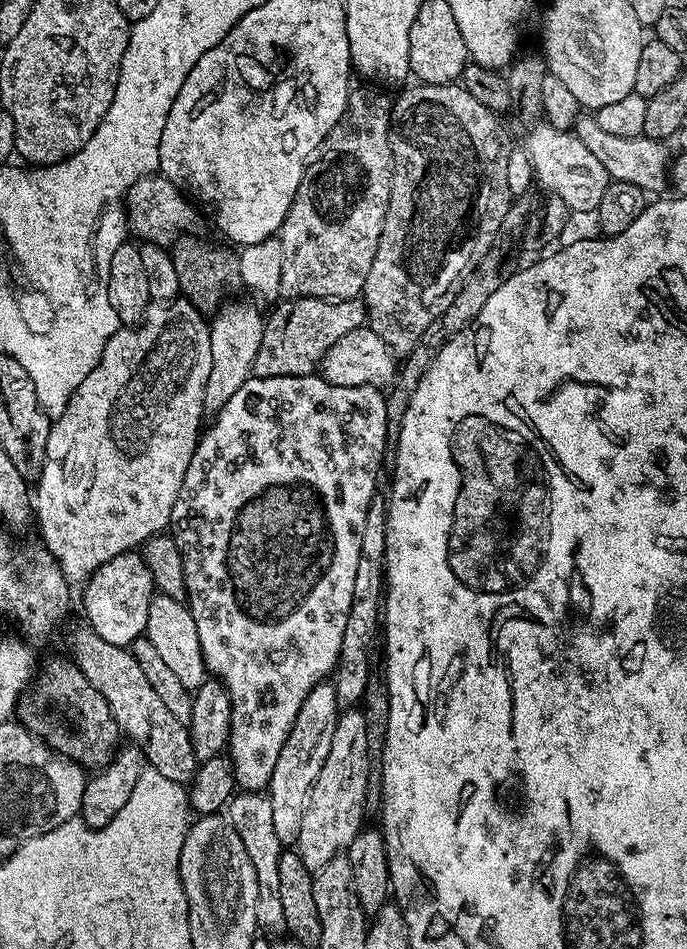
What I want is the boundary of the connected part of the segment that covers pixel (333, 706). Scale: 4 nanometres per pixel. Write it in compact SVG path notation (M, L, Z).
M335 683L316 684L314 690L306 694L306 702L302 702L302 710L298 710L298 718L294 718L294 726L282 746L282 754L278 754L278 762L274 762L274 774L266 795L274 809L274 834L278 834L281 845L295 845L302 830L302 814L306 810L308 795L318 778L318 770L322 770L322 762L326 762L326 754L330 754L330 742L334 742L334 730L341 711L340 703L336 701Z

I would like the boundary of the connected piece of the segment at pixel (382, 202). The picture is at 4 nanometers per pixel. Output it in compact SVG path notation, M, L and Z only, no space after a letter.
M356 86L349 91L348 105L342 118L334 126L334 130L330 130L330 134L324 140L323 151L305 168L304 177L298 186L298 194L294 194L290 210L279 230L278 237L282 244L281 293L285 297L315 296L331 298L334 301L346 300L359 297L366 286L366 274L370 274L370 266L374 263L374 254L378 254L378 240L382 238L382 226L386 222L386 210L390 206L390 190L394 178L394 158L392 157L392 105L394 100L391 95L388 97L386 93L379 92L381 90L379 87L364 87L368 88Z

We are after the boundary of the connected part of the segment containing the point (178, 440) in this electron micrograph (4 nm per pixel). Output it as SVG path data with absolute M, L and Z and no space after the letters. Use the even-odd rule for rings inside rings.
M177 298L167 302L152 302L149 303L148 309L144 311L144 315L139 324L135 326L121 326L116 333L110 338L110 342L106 342L106 350L102 350L102 358L98 362L98 366L94 366L94 370L90 370L90 374L86 374L86 378L82 378L82 386L78 386L78 390L74 390L74 394L70 398L70 402L66 406L66 410L61 416L55 417L54 423L48 430L48 441L46 442L46 450L44 451L44 465L38 474L40 480L34 484L34 520L38 525L40 523L40 536L39 539L42 544L48 548L50 554L54 556L58 566L61 567L62 574L72 586L80 586L87 581L88 577L93 572L97 572L100 567L106 562L110 562L110 558L114 558L123 552L131 552L139 549L147 542L151 536L159 536L171 525L172 511L174 510L174 502L178 498L178 494L182 490L182 478L186 478L186 466L190 466L190 458L196 449L196 442L200 438L202 431L202 423L200 419L206 416L204 411L204 395L206 394L206 378L210 378L210 324L206 319L205 313L199 312L198 309L191 303L191 301Z

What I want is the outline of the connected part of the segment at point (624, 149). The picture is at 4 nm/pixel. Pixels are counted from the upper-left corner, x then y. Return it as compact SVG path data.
M580 114L575 122L574 135L606 166L609 181L630 182L638 186L646 194L660 194L663 188L670 184L670 151L669 145L662 140L655 140L649 136L635 136L634 138L621 138L615 134L606 134L602 126L598 126L595 115Z

